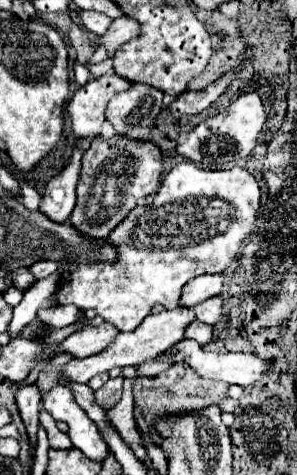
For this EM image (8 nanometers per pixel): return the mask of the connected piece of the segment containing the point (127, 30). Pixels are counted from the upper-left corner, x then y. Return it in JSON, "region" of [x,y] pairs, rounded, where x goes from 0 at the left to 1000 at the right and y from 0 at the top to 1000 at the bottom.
{"region":[[[407,34],[407,38],[380,42],[374,59],[360,63],[360,72],[333,76],[327,84],[313,84],[313,97],[347,93],[367,105],[367,114],[380,114],[414,88],[434,88],[441,80],[455,80],[455,72],[468,72],[468,46],[455,46],[448,38]]]}

